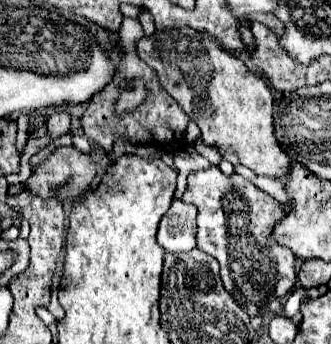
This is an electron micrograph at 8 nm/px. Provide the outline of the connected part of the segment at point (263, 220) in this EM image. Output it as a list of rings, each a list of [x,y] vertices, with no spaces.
[[[211,165],[205,171],[189,173],[189,185],[181,199],[197,207],[199,211],[197,213],[197,247],[219,261],[223,287],[233,295],[239,307],[247,311],[247,315],[257,315],[259,307],[263,307],[267,299],[281,299],[291,291],[297,279],[297,271],[295,271],[297,259],[291,249],[271,239],[271,231],[275,229],[275,223],[279,223],[279,219],[283,219],[285,215],[281,203],[277,203],[271,195],[263,193],[259,187],[239,177],[237,173],[231,177],[225,177],[217,165]]]

